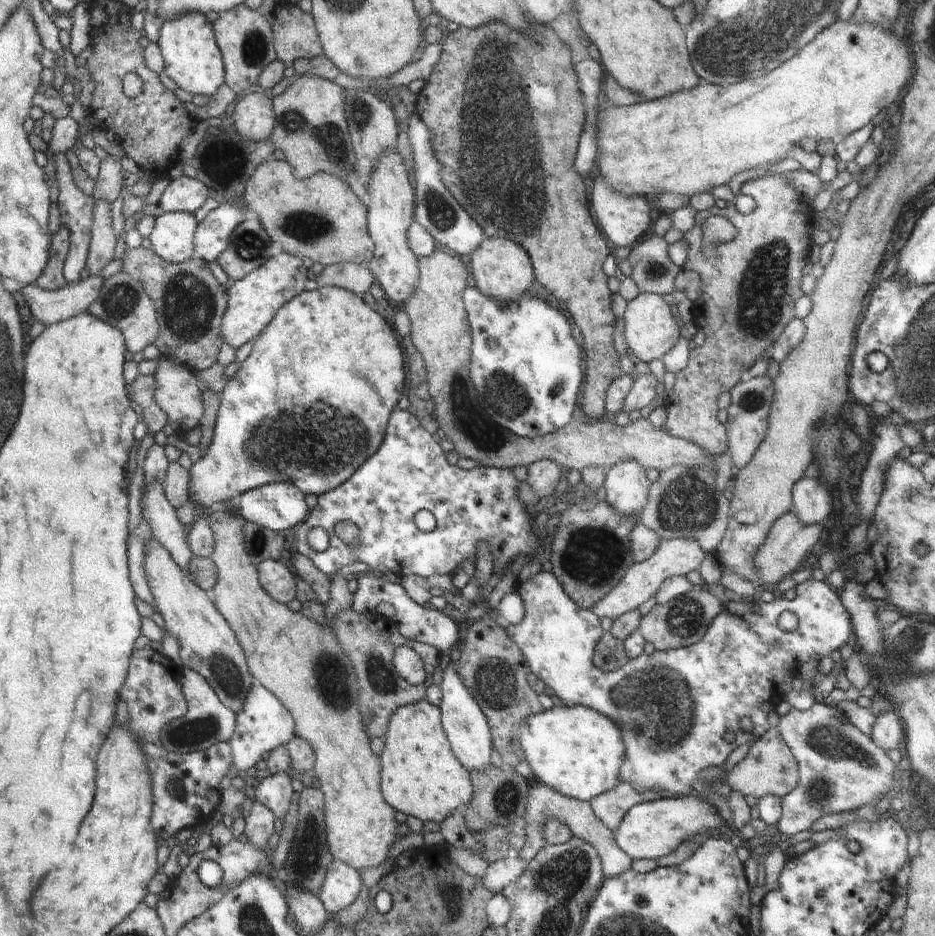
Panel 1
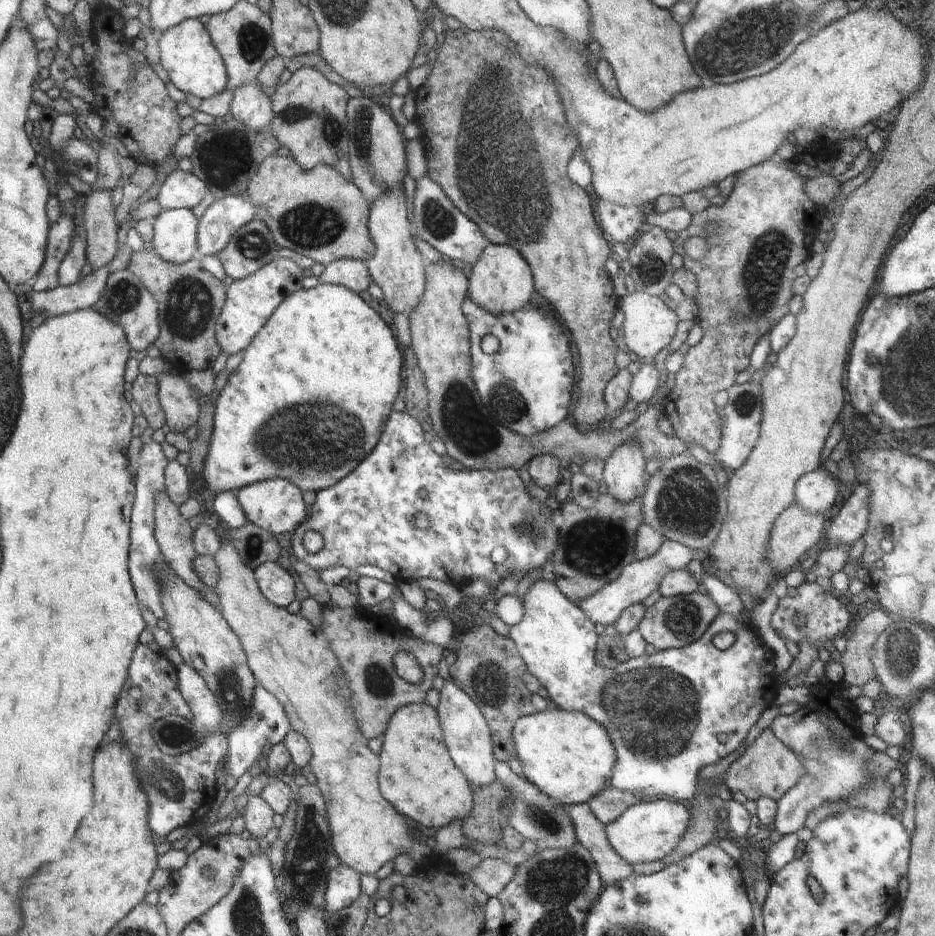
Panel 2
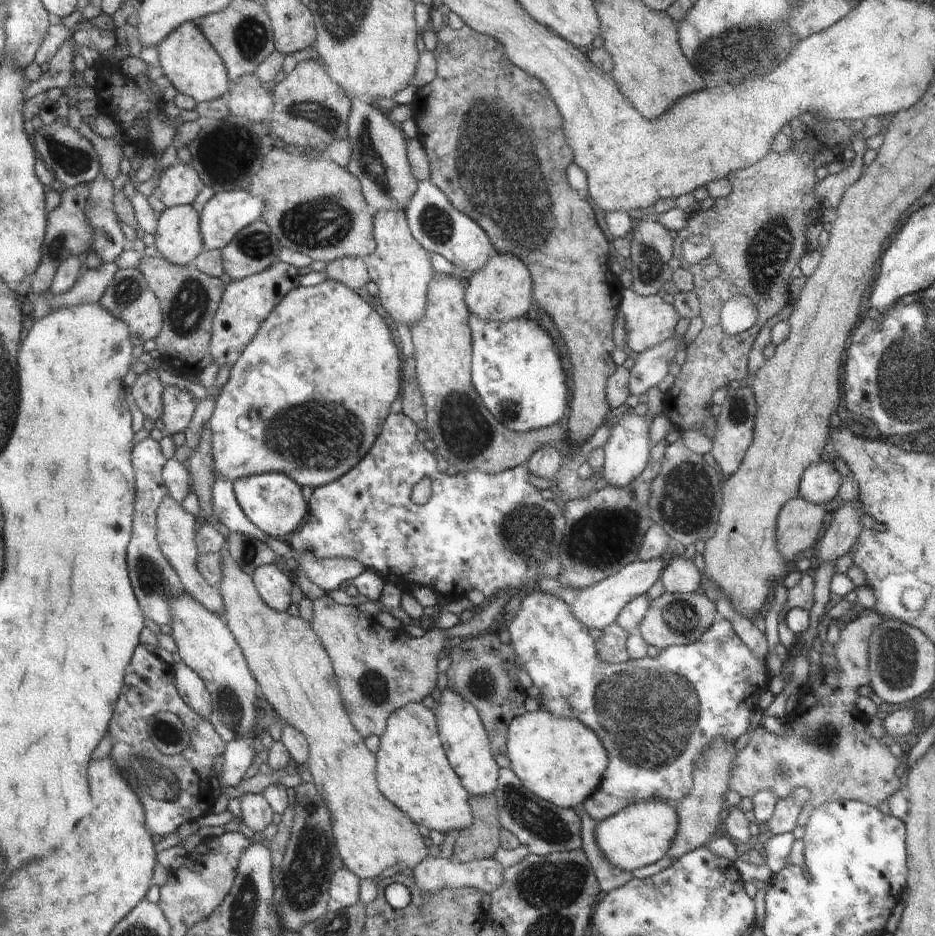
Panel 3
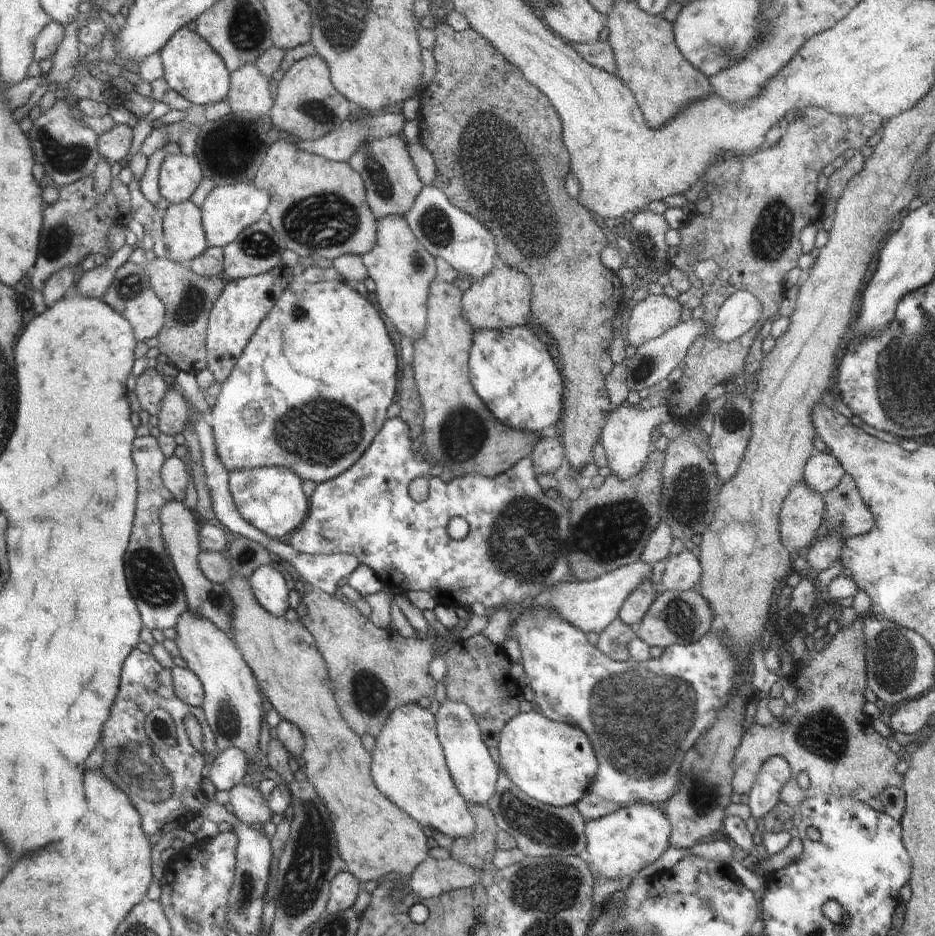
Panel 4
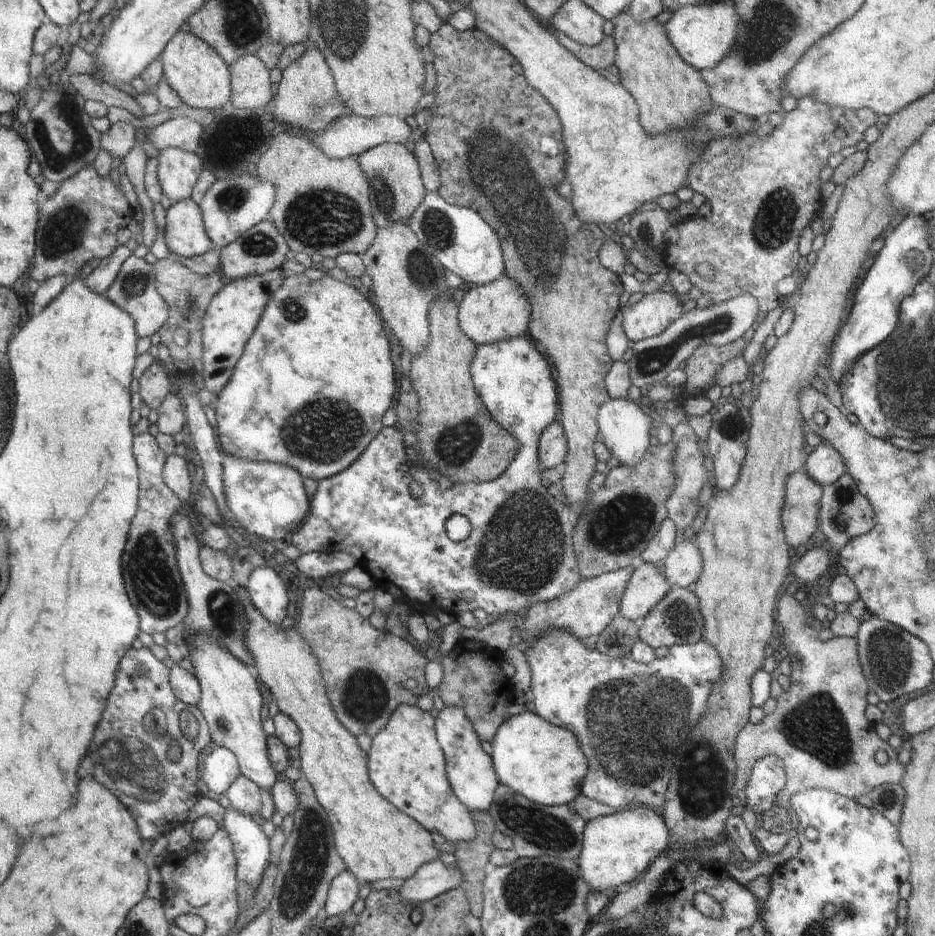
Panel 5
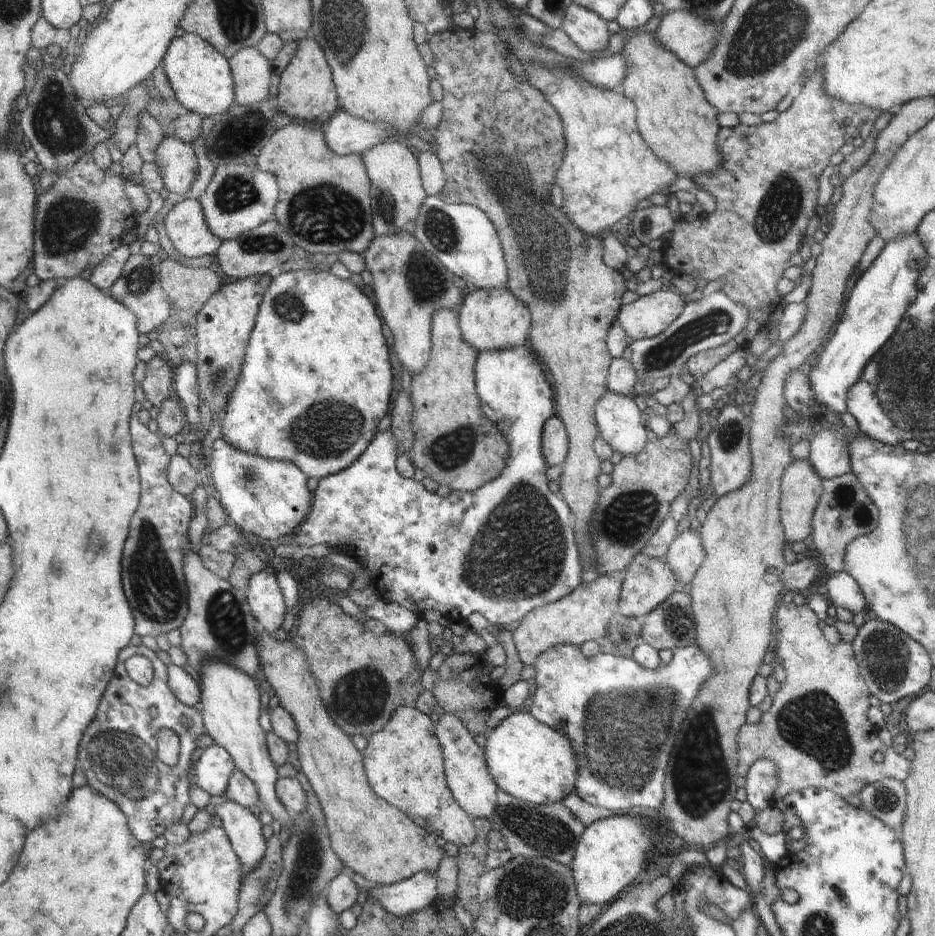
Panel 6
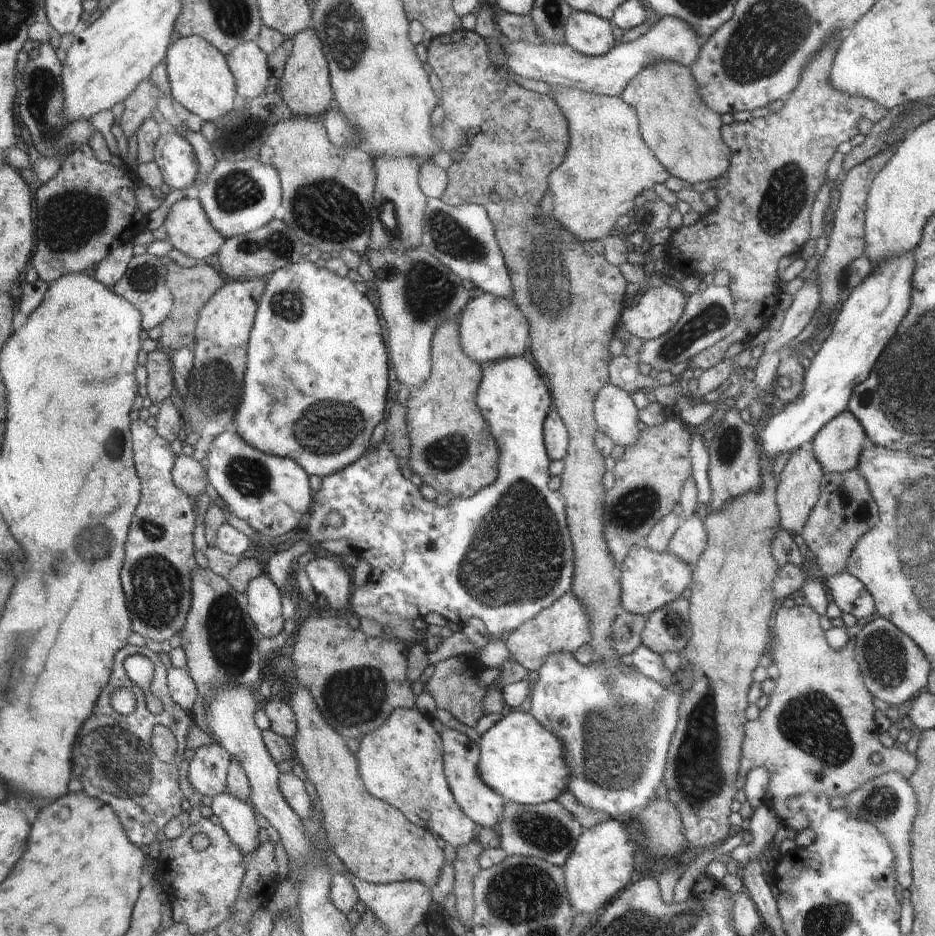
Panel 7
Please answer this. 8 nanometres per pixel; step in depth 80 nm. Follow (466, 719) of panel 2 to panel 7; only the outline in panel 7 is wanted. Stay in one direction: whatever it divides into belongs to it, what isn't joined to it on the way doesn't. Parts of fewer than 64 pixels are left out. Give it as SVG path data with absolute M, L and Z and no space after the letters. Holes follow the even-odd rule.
M447 727L442 730L442 744L444 744L446 782L458 806L478 827L495 828L505 812L506 801L497 791L486 786L480 778L480 772L478 772L478 760L481 758L480 747L462 732Z

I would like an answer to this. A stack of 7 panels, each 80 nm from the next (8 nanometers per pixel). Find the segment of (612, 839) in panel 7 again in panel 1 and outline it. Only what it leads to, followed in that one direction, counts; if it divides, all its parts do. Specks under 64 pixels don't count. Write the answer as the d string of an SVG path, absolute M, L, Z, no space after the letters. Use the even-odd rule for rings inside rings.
M696 793L681 797L665 796L662 799L631 806L612 834L618 846L632 859L656 860L673 853L689 839L706 835L711 830L726 824L720 812L718 813L719 815L707 798L699 798Z

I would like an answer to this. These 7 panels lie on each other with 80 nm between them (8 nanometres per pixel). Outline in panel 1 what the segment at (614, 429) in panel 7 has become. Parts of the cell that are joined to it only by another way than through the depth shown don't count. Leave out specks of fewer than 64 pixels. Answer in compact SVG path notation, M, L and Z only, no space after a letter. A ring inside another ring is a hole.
M620 461L607 471L606 500L621 515L640 515L649 497L651 482L635 461Z

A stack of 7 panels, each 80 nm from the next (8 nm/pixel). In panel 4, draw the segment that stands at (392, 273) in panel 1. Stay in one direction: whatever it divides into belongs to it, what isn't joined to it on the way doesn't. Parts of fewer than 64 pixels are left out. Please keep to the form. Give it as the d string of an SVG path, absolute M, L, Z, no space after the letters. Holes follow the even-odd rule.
M389 216L378 220L379 229L377 232L377 245L370 253L364 254L362 263L367 269L367 277L372 278L376 284L376 296L382 313L386 315L400 336L410 338L412 342L418 342L425 337L428 326L428 300L434 274L434 258L430 252L422 246L417 236L413 234L412 228L408 228L403 216Z

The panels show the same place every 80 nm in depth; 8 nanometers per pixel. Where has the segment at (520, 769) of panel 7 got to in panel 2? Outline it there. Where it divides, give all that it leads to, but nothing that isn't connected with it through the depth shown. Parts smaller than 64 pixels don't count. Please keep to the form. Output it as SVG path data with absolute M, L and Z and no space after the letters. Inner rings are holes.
M551 706L543 712L535 712L534 714L526 715L513 726L513 741L517 749L517 758L522 762L522 770L524 770L522 776L532 783L534 786L540 789L542 794L549 796L551 799L562 804L578 804L588 803L592 798L598 796L604 789L612 787L611 776L613 774L614 765L617 761L617 750L615 749L614 743L608 734L608 731L589 715L578 712L578 711L565 711L559 709L556 706Z

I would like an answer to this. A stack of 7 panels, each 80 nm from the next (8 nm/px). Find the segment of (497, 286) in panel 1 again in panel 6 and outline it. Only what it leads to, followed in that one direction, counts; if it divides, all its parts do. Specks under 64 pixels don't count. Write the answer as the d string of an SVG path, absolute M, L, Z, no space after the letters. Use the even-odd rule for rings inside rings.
M507 286L502 289L472 289L462 302L460 327L462 338L473 346L478 354L493 350L512 349L526 344L530 330L530 311Z

